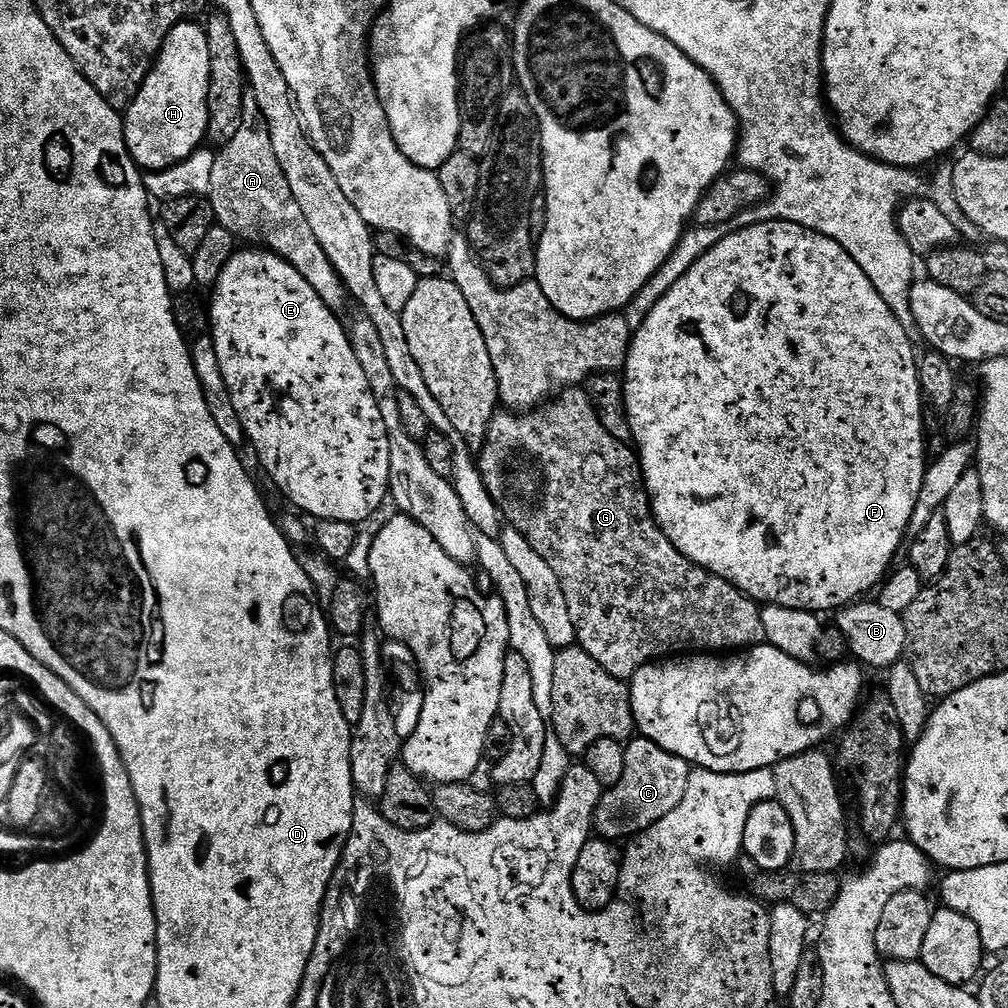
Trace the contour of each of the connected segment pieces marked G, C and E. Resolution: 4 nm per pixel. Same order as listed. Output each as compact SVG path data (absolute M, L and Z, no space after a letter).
M583 387L565 388L555 398L549 399L535 410L497 411L489 423L489 429L486 430L485 444L478 453L478 463L482 478L486 482L486 490L490 490L490 498L494 498L494 502L499 506L503 519L519 530L526 542L530 542L530 546L534 546L534 550L542 554L542 558L546 558L550 570L554 570L554 574L559 578L562 594L566 594L566 606L570 606L570 618L574 618L576 644L586 650L586 654L590 654L590 658L594 658L594 662L598 662L602 670L614 674L619 680L627 681L643 664L651 664L673 654L720 654L725 650L747 650L764 640L761 605L745 596L730 582L711 576L705 568L690 562L690 558L679 552L670 542L670 538L666 538L666 534L657 526L648 493L642 483L637 453L628 444L618 442L618 438L606 434Z
M643 738L629 739L626 744L626 770L622 779L603 793L593 816L595 835L613 842L620 842L623 836L639 836L679 806L685 797L687 780L692 771L685 760L662 750L662 746Z
M248 246L243 250L232 253L230 262L222 270L218 282L211 289L210 303L208 304L208 319L210 321L210 335L214 342L214 350L218 354L218 366L222 366L222 378L226 378L226 386L230 398L234 402L234 410L238 410L238 418L244 427L247 443L252 443L264 472L276 483L276 488L299 510L305 517L314 516L319 520L333 520L334 522L346 522L355 526L362 525L363 520L368 520L380 507L384 500L389 499L388 479L390 478L390 442L386 422L382 418L382 410L378 410L376 396L370 390L370 382L366 382L366 374L362 371L358 358L354 355L352 343L348 337L348 328L340 325L340 320L335 311L318 298L314 286L290 266L281 256L260 246Z

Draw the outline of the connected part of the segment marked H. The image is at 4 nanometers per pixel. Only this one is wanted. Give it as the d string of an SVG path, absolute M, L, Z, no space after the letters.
M181 22L166 34L160 55L156 57L152 70L142 82L138 94L123 113L124 137L128 153L136 167L145 173L161 172L170 165L190 158L205 143L208 135L208 90L212 81L212 44L208 32L200 22Z

